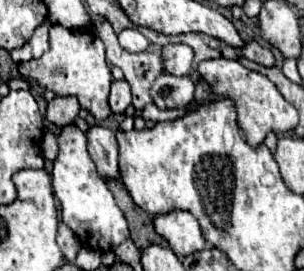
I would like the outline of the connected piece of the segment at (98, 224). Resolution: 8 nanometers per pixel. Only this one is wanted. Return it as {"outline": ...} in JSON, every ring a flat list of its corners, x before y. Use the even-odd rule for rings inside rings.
{"outline":[[67,125,61,129,57,143,59,143,59,155,53,167,53,193,61,203,63,223,77,235,83,247,99,253,113,251,129,237,129,229,123,211,117,207,107,183,103,181,103,177,97,175,95,163,87,153,85,133,75,125]]}

